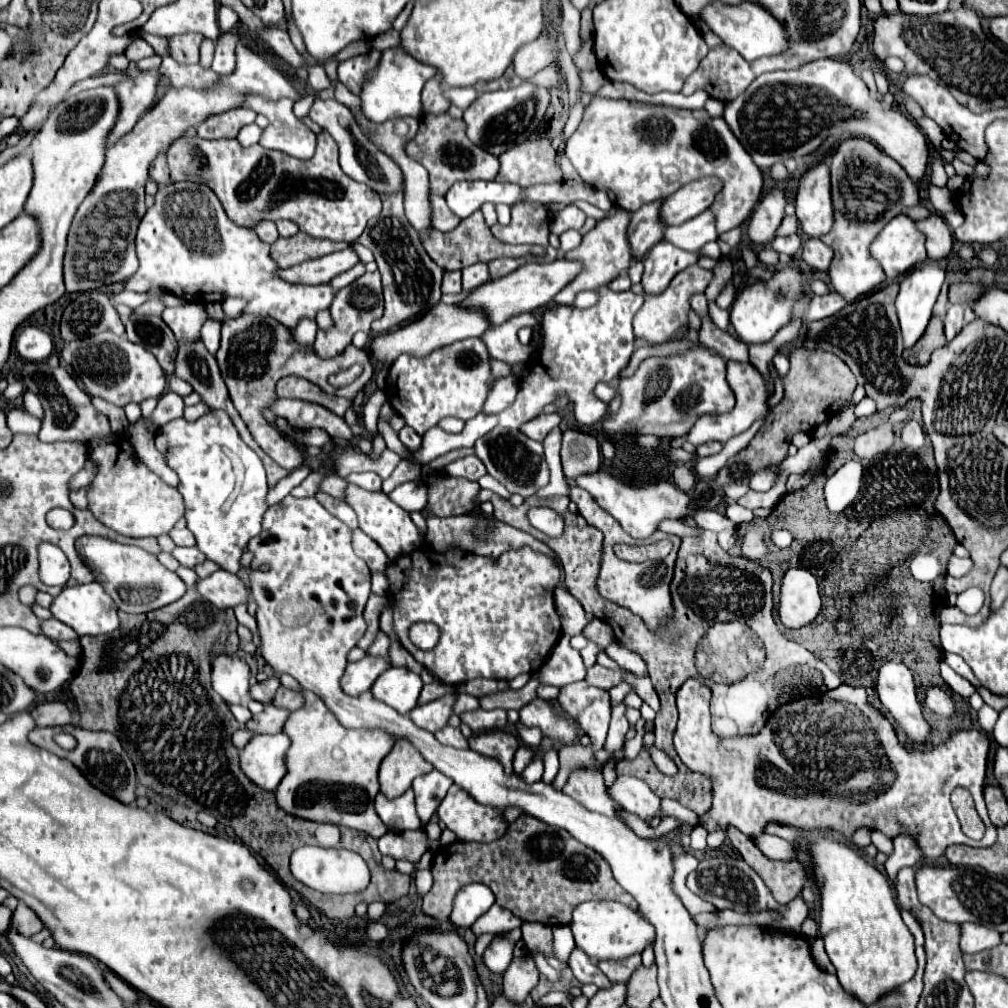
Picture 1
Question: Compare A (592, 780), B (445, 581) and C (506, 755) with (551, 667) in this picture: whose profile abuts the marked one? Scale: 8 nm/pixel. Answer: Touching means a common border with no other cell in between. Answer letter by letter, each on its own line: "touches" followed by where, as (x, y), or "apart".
A: apart
B: touches (552, 648)
C: apart

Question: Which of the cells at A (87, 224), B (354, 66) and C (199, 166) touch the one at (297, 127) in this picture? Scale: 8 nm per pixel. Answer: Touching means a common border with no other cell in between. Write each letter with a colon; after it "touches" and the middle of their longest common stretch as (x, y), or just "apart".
A: touches (267, 100)
B: apart
C: touches (290, 154)

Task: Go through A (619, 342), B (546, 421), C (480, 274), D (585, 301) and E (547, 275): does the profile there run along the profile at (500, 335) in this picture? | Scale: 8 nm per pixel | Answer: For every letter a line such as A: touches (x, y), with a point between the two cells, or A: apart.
A: touches (531, 354)
B: apart
C: apart
D: apart
E: touches (515, 315)

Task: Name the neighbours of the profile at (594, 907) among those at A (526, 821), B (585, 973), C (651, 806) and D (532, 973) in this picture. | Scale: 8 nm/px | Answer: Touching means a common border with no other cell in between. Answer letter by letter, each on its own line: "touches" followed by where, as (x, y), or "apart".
A: touches (603, 900)
B: touches (586, 954)
C: apart
D: apart

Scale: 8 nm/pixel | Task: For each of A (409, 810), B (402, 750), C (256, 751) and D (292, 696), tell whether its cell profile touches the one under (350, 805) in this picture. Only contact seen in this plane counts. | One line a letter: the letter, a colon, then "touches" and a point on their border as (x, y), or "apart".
A: touches (377, 813)
B: touches (381, 763)
C: touches (285, 759)
D: touches (304, 702)

